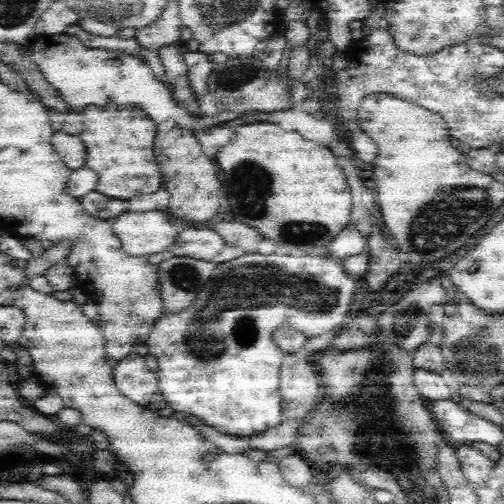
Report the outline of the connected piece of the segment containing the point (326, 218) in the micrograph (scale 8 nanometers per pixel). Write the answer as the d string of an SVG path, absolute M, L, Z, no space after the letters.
M253 122L240 125L236 128L232 138L225 144L216 154L214 160L218 162L218 166L224 171L226 176L226 194L228 194L228 202L234 214L234 220L244 222L251 228L254 228L260 235L264 235L268 239L272 239L276 244L314 244L314 246L327 246L327 244L346 228L346 225L351 221L352 197L351 188L346 182L345 174L342 174L343 169L336 163L335 154L325 146L316 144L312 140L304 138L299 132L286 131L279 124L266 122Z

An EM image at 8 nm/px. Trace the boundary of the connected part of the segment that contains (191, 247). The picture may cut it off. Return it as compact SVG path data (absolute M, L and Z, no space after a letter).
M186 226L167 250L169 256L186 256L213 262L215 265L231 261L243 255L240 247L226 244L226 241L209 226Z

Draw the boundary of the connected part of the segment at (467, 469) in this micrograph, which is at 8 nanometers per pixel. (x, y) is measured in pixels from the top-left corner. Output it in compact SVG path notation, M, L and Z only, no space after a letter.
M463 445L456 449L457 458L466 480L474 485L482 485L490 478L494 462L470 445Z

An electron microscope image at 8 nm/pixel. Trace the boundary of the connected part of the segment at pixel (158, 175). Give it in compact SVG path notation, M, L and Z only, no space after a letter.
M92 104L81 113L83 124L86 126L83 130L86 132L81 132L80 137L88 146L86 168L90 168L98 174L96 192L122 200L156 192L162 186L162 172L160 172L160 166L154 162L154 152L152 152L156 124L150 118L144 118L140 110L128 110L128 108L122 108L122 112L116 112L116 110L117 108L114 106L112 110L106 112L106 110L100 110Z

